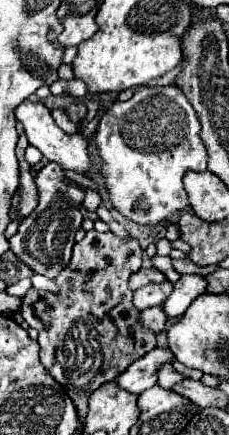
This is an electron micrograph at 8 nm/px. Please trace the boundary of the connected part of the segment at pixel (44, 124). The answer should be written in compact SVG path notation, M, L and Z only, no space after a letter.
M24 100L18 108L16 108L16 120L20 124L24 124L24 132L26 132L26 138L30 142L30 146L38 148L44 158L48 160L56 160L58 164L62 164L64 168L68 170L76 170L80 174L88 172L90 170L90 156L88 156L88 142L82 134L76 134L76 136L68 136L66 132L62 132L56 122L52 120L52 114L50 110L42 104L42 102L32 102L32 100Z

